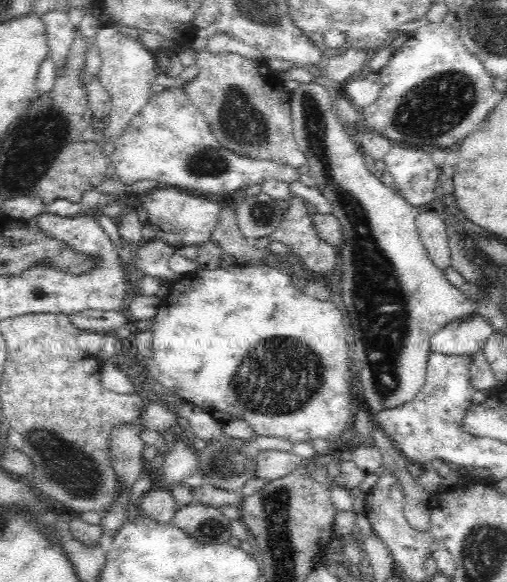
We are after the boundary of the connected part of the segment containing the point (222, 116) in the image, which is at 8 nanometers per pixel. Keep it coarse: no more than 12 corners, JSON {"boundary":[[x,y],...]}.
{"boundary":[[196,52],[181,88],[222,147],[299,171],[268,64]]}

